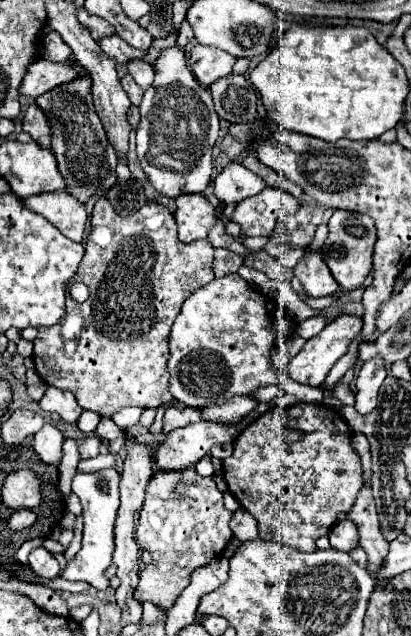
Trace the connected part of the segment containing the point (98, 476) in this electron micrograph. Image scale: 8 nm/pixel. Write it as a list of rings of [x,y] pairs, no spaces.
[[[113,468],[95,474],[77,472],[73,478],[73,492],[79,496],[83,506],[83,518],[85,518],[83,546],[67,562],[67,568],[63,570],[63,578],[85,580],[95,590],[107,590],[109,578],[105,576],[105,570],[111,564],[111,556],[113,556],[113,524],[119,510],[119,474]]]

